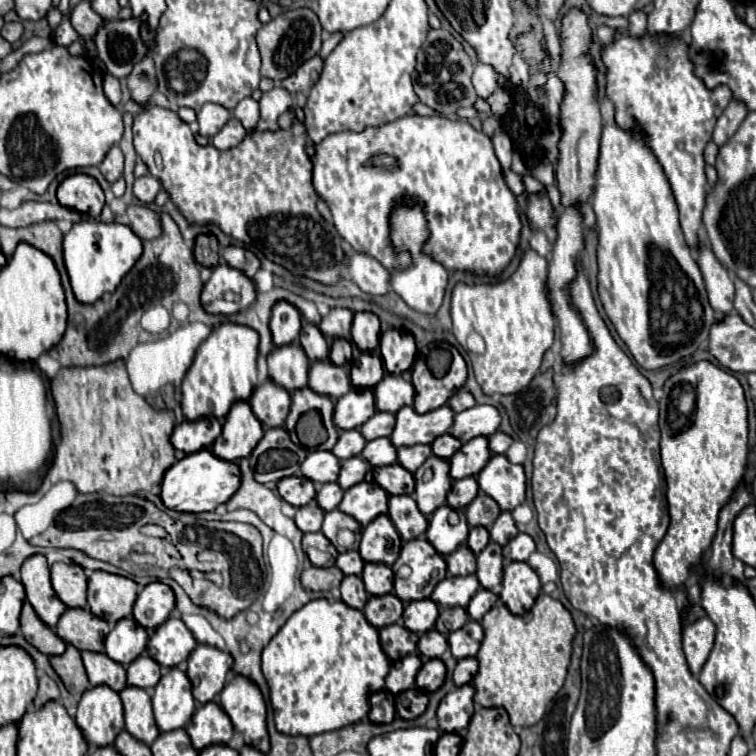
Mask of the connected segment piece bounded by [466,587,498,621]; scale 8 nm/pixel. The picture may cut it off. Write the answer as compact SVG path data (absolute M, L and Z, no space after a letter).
M480 587L480 591L476 591L476 595L470 599L470 605L466 607L466 611L468 611L468 615L472 619L480 621L484 617L484 613L492 609L494 601L498 601L498 595L488 591L488 589L484 589L484 587Z

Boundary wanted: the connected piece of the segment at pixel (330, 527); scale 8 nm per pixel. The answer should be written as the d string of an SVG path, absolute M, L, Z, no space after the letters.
M340 509L328 511L328 513L324 515L322 533L324 533L324 535L326 535L334 545L336 545L336 533L338 533L340 529L350 529L350 531L356 533L356 541L354 541L352 549L358 549L358 545L360 545L360 531L362 531L362 525L360 525L354 517L342 513Z

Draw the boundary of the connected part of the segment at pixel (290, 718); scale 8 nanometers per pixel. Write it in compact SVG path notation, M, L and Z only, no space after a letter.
M312 599L282 625L262 653L262 671L270 687L270 703L274 709L276 729L286 735L318 735L342 729L364 719L370 711L368 697L384 689L384 679L390 671L378 629L368 623L362 611L348 607L344 601L330 603L328 599Z

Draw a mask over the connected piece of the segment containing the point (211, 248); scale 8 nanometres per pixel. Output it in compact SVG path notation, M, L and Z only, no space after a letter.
M198 235L196 237L196 247L194 247L196 261L202 263L204 267L216 267L220 259L220 247L218 239L214 235Z

